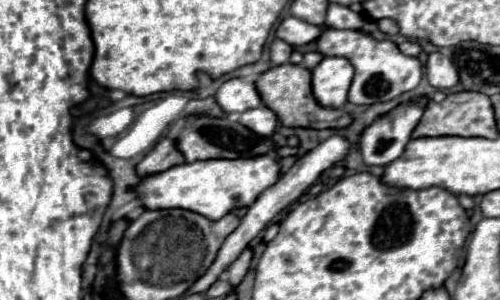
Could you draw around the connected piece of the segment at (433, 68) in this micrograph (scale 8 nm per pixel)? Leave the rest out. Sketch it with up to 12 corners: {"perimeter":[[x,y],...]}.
{"perimeter":[[429,53],[425,75],[435,89],[449,89],[459,81],[451,59]]}

